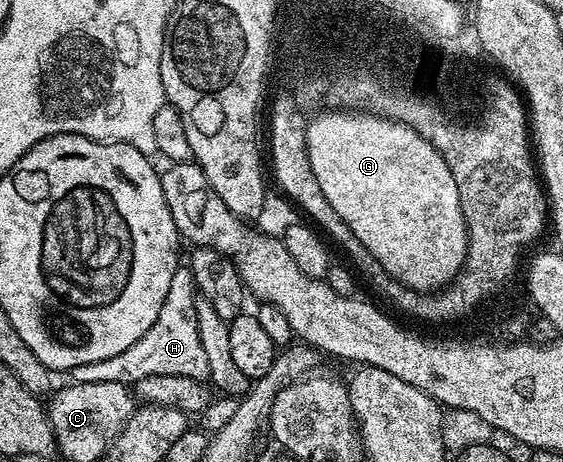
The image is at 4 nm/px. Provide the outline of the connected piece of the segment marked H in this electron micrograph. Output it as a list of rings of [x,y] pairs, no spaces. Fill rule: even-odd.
[[[178,267],[171,275],[171,287],[167,287],[167,299],[159,307],[159,319],[151,323],[151,331],[143,335],[127,351],[99,363],[87,363],[71,371],[76,383],[107,383],[124,381],[136,383],[151,375],[179,375],[180,377],[208,378],[207,354],[199,344],[199,323],[195,319],[195,303],[198,299],[197,284],[188,268]]]

